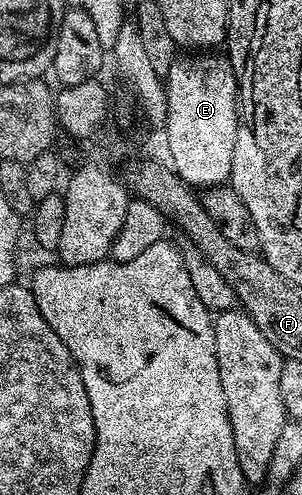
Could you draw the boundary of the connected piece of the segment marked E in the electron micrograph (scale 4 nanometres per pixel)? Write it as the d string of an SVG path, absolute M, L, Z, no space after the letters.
M172 77L164 78L167 94L167 126L164 140L168 144L168 152L173 171L177 172L192 188L219 187L225 185L230 179L233 168L234 145L237 141L237 126L239 124L238 88L172 88Z

